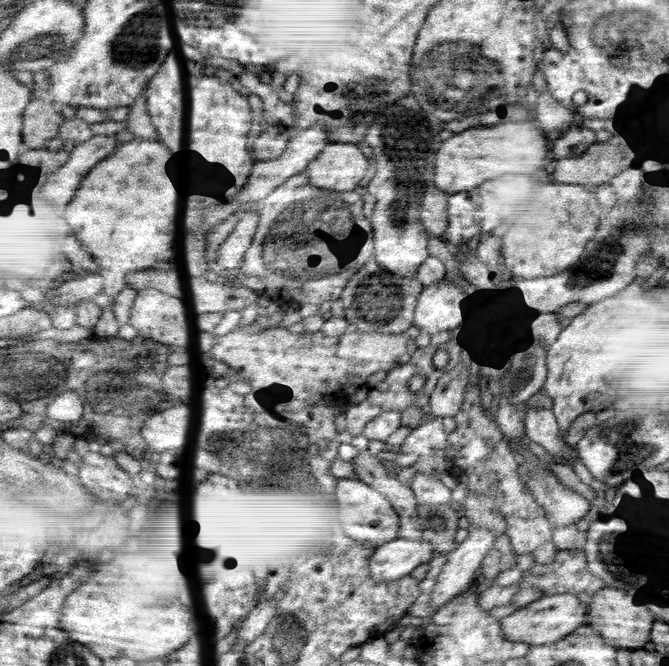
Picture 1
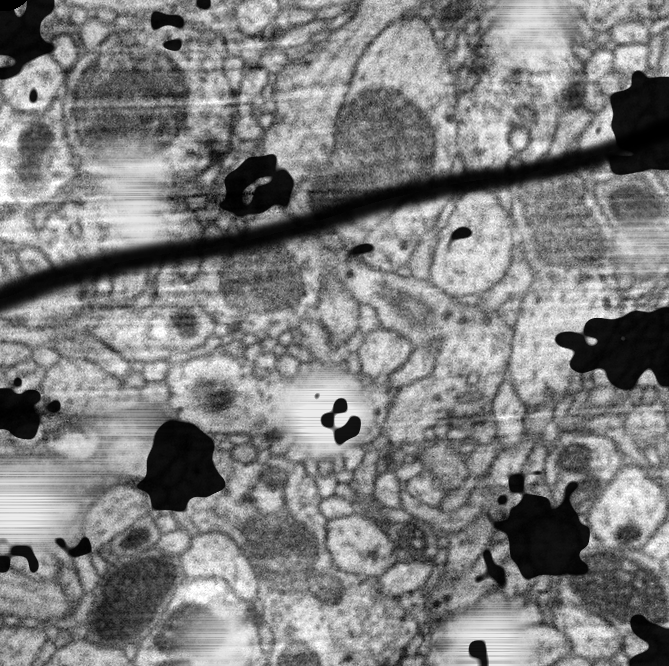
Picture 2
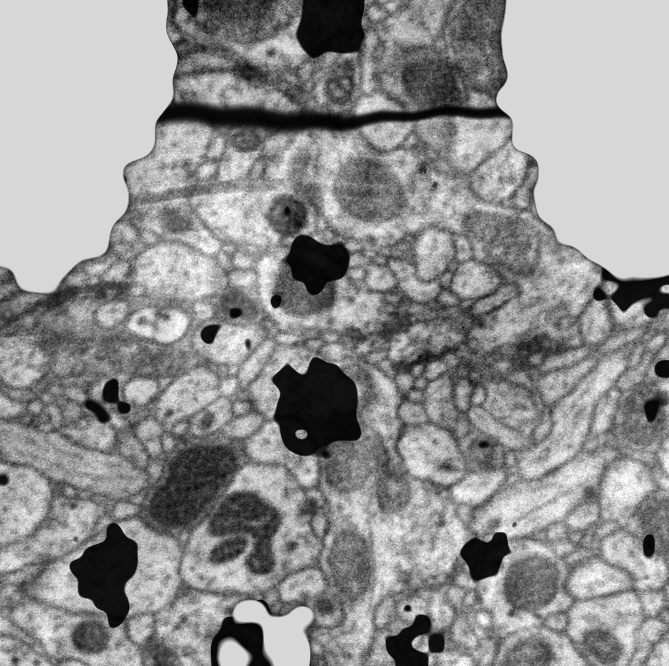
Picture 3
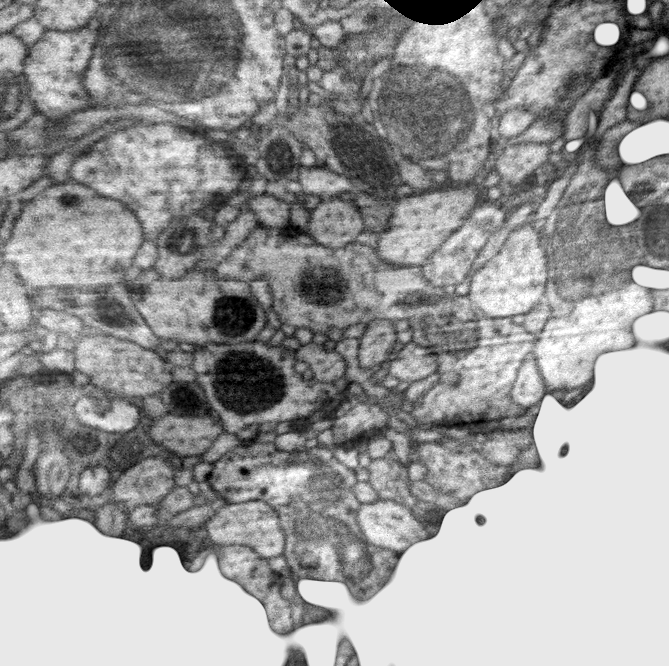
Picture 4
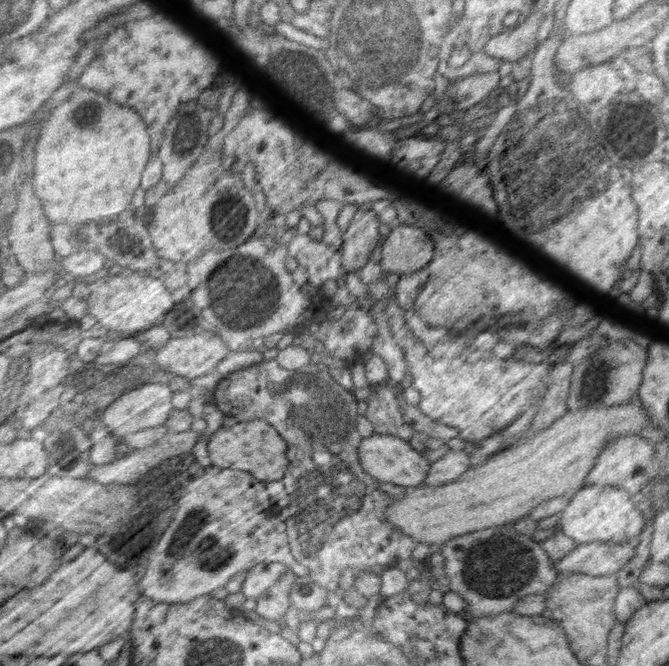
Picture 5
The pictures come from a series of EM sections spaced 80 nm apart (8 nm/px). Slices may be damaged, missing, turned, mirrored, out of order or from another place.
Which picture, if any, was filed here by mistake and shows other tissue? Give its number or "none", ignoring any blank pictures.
none

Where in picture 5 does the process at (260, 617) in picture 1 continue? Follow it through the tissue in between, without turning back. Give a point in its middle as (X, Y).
(260, 580)

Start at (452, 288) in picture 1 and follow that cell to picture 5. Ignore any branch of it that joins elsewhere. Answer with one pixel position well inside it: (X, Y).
(405, 248)

